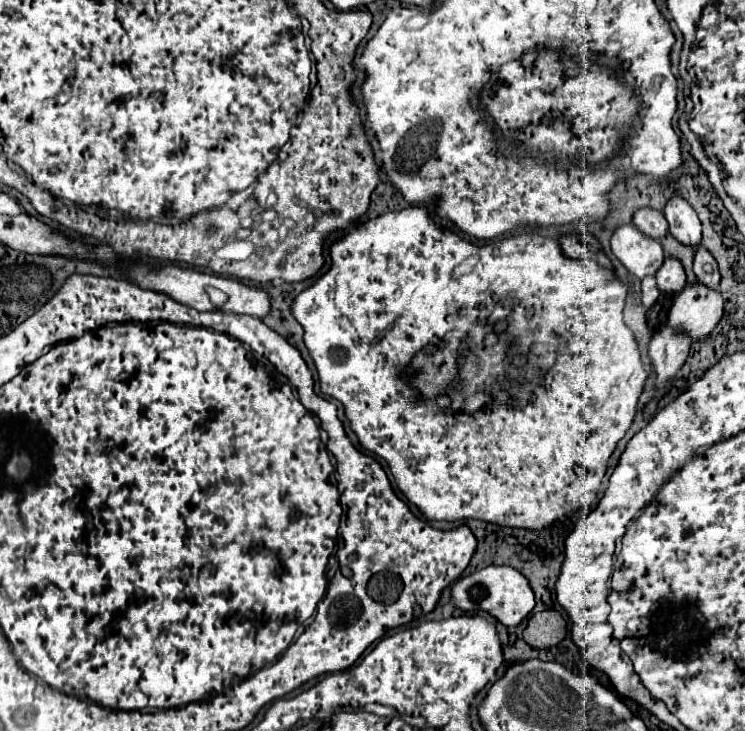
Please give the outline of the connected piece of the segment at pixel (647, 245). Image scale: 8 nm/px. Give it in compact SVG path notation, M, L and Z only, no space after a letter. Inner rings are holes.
M632 223L616 227L610 245L620 263L638 279L644 279L646 275L656 275L656 271L664 263L662 245L656 239L638 233Z

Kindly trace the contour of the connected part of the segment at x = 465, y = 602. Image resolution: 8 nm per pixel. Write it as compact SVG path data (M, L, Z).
M490 565L458 579L452 585L450 597L460 611L464 613L484 611L498 619L504 627L518 627L534 609L534 593L528 585L528 579L520 571L504 565Z

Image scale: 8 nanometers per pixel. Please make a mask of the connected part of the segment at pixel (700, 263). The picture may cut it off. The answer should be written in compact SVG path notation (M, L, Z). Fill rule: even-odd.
M698 247L696 255L694 255L694 273L698 277L700 283L716 289L720 285L720 273L718 273L718 265L716 259L712 257L712 253L706 247Z

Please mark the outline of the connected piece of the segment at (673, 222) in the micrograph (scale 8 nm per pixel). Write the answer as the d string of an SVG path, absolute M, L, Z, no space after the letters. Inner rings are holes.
M674 195L666 207L664 207L664 215L670 223L670 233L684 245L690 247L698 247L700 245L700 237L702 237L702 227L700 227L700 219L696 215L696 211L692 209L692 205Z

